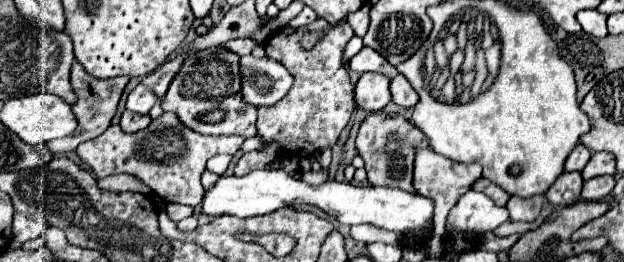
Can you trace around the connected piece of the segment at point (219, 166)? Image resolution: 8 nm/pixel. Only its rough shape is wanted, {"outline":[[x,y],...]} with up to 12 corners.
{"outline":[[218,154],[208,160],[208,170],[222,176],[230,154]]}

